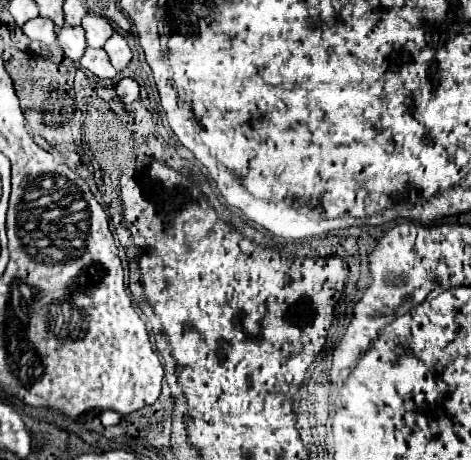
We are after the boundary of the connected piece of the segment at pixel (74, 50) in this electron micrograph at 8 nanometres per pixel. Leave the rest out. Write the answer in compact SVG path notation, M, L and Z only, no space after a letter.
M65 24L63 28L57 30L57 42L63 48L65 56L71 58L73 62L77 62L83 56L85 48L87 48L85 32L83 32L81 26L67 26Z

